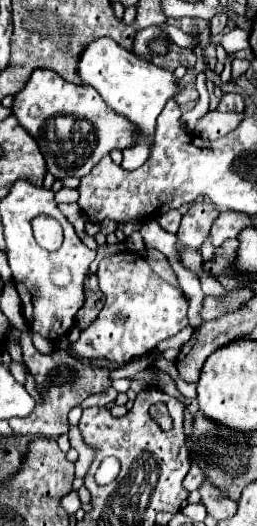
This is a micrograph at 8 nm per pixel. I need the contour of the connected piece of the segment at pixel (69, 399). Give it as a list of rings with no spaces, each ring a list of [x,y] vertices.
[[[23,331],[21,333],[19,343],[23,347],[23,363],[25,363],[27,371],[33,375],[43,401],[35,407],[35,411],[31,415],[27,415],[23,419],[25,427],[23,429],[17,427],[17,431],[21,431],[21,433],[23,431],[25,433],[37,433],[37,435],[45,435],[45,437],[65,435],[67,429],[69,429],[67,413],[75,405],[81,405],[83,399],[87,399],[89,395],[99,393],[99,391],[105,391],[111,385],[109,373],[75,373],[75,367],[79,367],[79,363],[75,363],[75,357],[69,355],[67,351],[59,351],[59,373],[55,373],[55,369],[53,369],[53,355],[43,355],[43,353],[35,351],[35,347],[31,343],[29,331]]]

